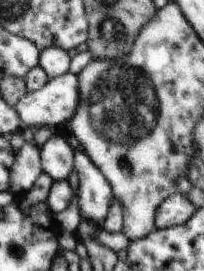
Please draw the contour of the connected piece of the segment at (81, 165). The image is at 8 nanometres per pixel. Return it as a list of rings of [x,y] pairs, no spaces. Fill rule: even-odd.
[[[75,146],[73,169],[78,173],[78,208],[80,217],[84,221],[92,221],[100,228],[101,223],[106,219],[110,204],[113,202],[112,187],[104,177],[104,174],[94,165],[88,154]]]

